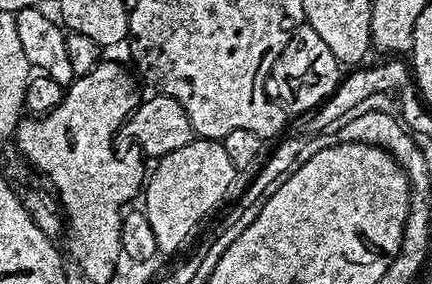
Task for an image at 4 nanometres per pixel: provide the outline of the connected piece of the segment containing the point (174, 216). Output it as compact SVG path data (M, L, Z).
M193 139L185 143L185 147L177 147L177 151L169 151L169 155L158 158L156 167L145 181L145 197L147 205L145 212L150 225L153 226L153 235L157 235L159 253L175 253L187 241L187 236L199 225L199 220L206 213L211 213L219 205L219 200L231 189L237 177L237 170L233 163L229 163L229 155L225 155L225 147L219 139Z

